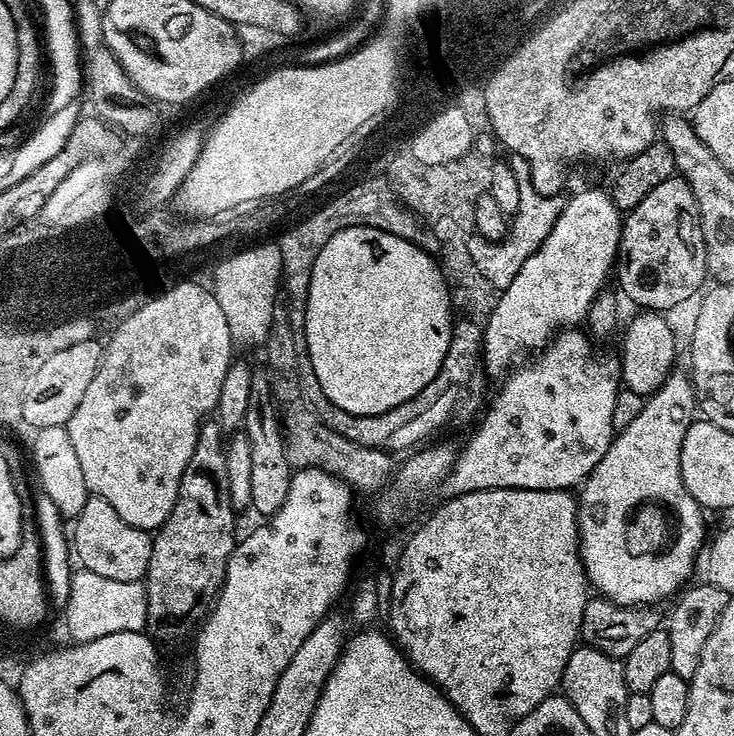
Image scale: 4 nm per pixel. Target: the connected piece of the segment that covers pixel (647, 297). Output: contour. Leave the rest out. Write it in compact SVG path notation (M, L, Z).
M674 174L666 182L658 182L638 206L627 209L620 226L614 280L620 283L619 291L637 304L637 309L668 314L696 291L699 293L708 279L698 202L683 176Z

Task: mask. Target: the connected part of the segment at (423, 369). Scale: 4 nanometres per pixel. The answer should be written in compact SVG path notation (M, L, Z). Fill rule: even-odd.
M350 226L348 229L338 230L336 234L318 253L314 259L313 272L310 274L308 298L305 302L305 318L302 321L302 339L306 355L317 375L318 383L326 398L354 415L378 415L401 406L416 394L438 373L442 360L446 357L447 346L450 344L450 334L454 323L454 309L449 296L448 284L444 280L443 270L435 255L424 252L412 240L390 234L386 230L371 228L370 226Z

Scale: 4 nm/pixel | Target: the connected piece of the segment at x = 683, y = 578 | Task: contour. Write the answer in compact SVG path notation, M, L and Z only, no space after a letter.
M674 370L666 378L666 382L659 388L653 396L645 399L642 406L642 414L626 426L626 430L615 433L612 438L612 445L602 454L602 462L594 466L594 470L589 474L578 492L578 503L576 506L576 533L580 536L580 560L584 564L584 572L588 575L589 585L596 588L601 597L605 600L613 600L615 604L639 604L641 606L659 605L659 600L675 597L689 583L688 575L692 572L692 567L697 567L698 557L706 544L704 536L704 516L705 513L700 507L700 503L691 496L682 482L682 466L680 465L680 455L682 454L682 438L686 438L686 430L694 419L694 405L696 404L696 392L692 389L692 382L687 371L680 372Z

